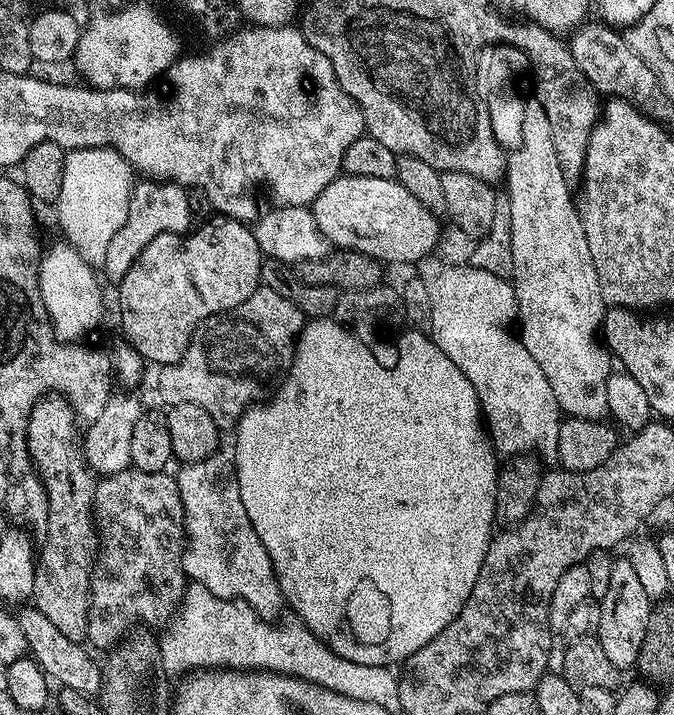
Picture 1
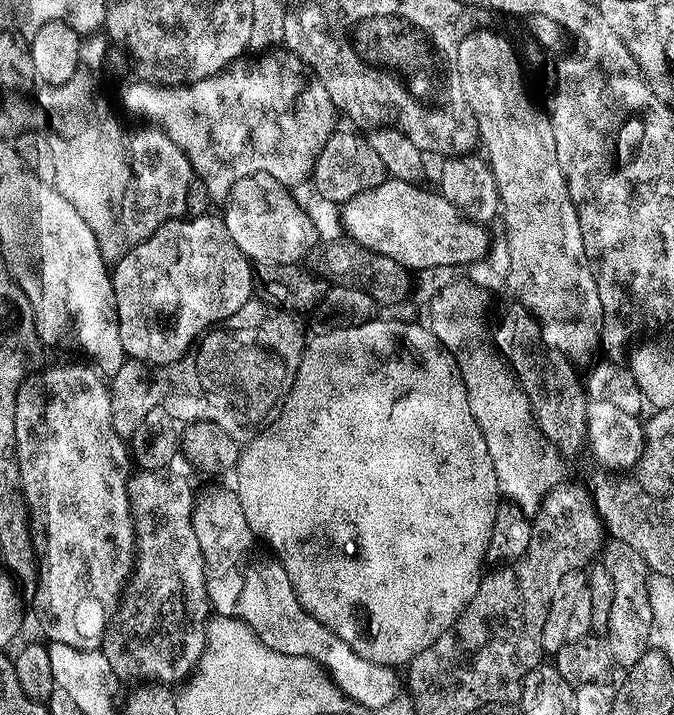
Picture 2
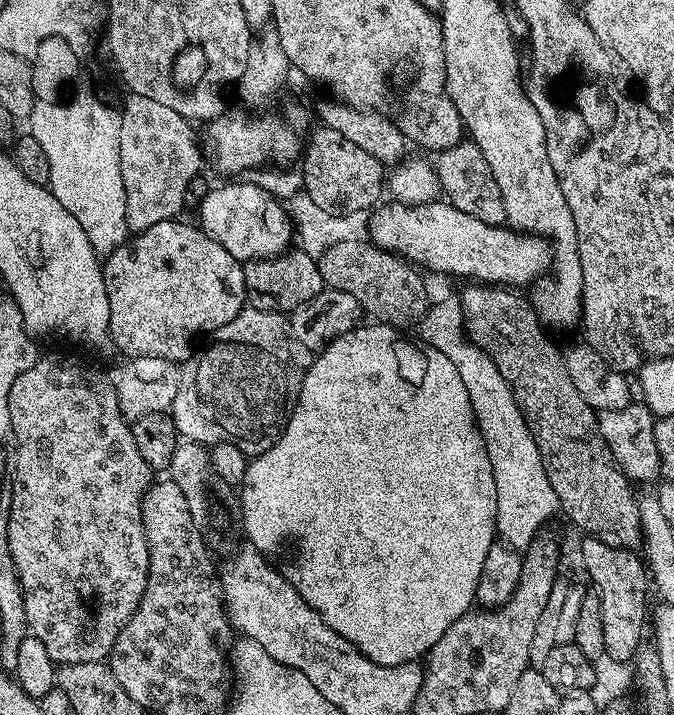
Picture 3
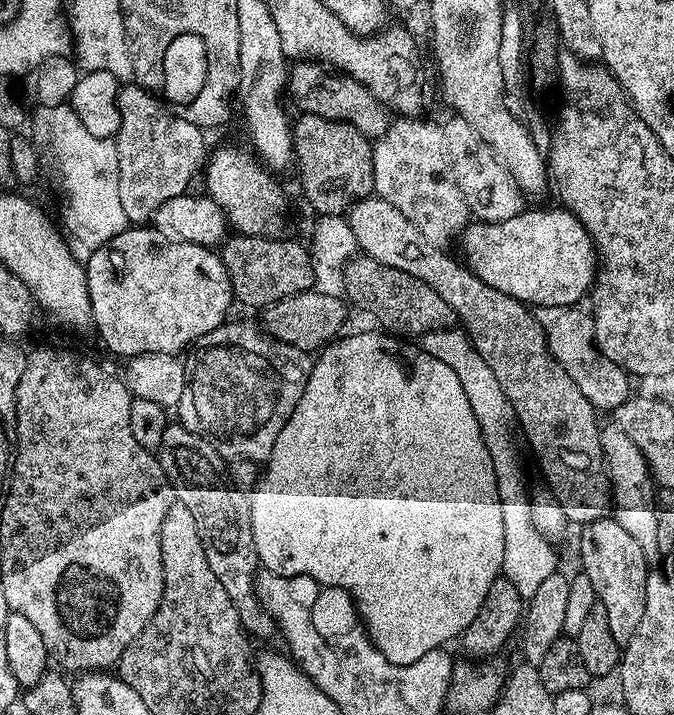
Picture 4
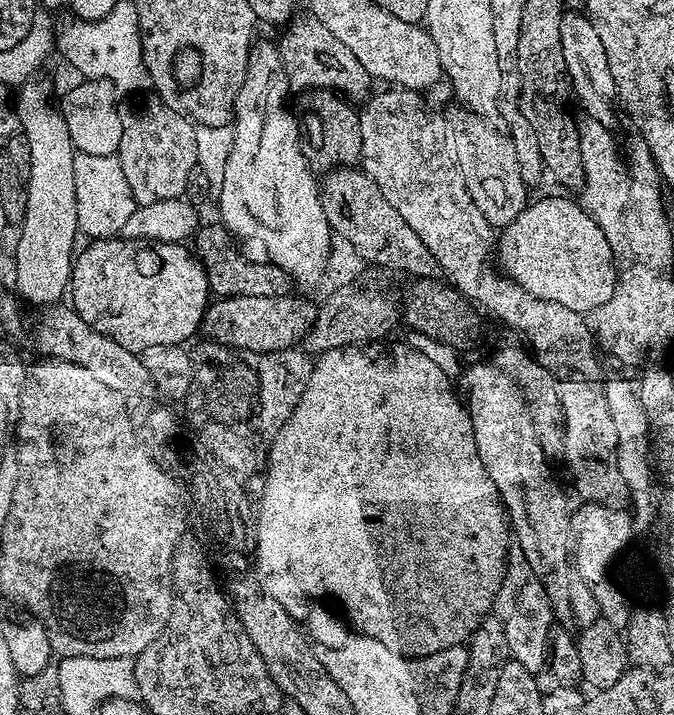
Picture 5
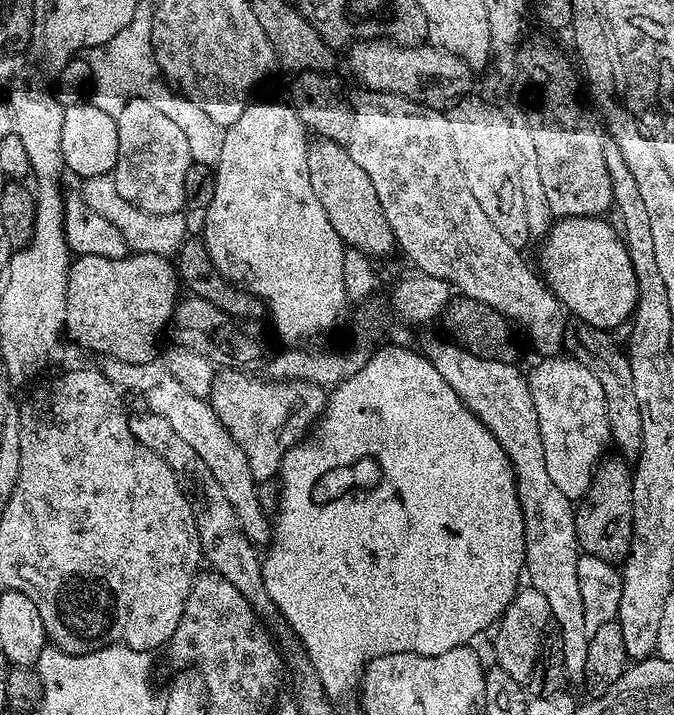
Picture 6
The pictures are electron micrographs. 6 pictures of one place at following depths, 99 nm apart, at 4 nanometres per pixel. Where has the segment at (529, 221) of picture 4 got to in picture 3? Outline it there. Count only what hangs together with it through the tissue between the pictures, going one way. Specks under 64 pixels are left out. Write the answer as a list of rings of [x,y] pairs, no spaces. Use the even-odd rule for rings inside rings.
[[[384,202],[368,218],[367,235],[377,247],[396,253],[421,269],[429,268],[444,276],[465,276],[465,281],[483,282],[489,286],[528,286],[552,267],[552,245],[543,236],[530,236],[508,226],[487,224],[464,214],[449,202]]]

